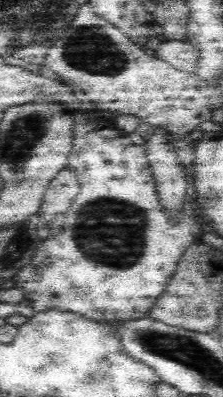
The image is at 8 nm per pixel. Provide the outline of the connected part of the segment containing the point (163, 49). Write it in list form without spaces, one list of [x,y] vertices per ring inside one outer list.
[[[167,40],[158,45],[154,56],[175,69],[192,73],[197,65],[198,51],[186,41]]]

